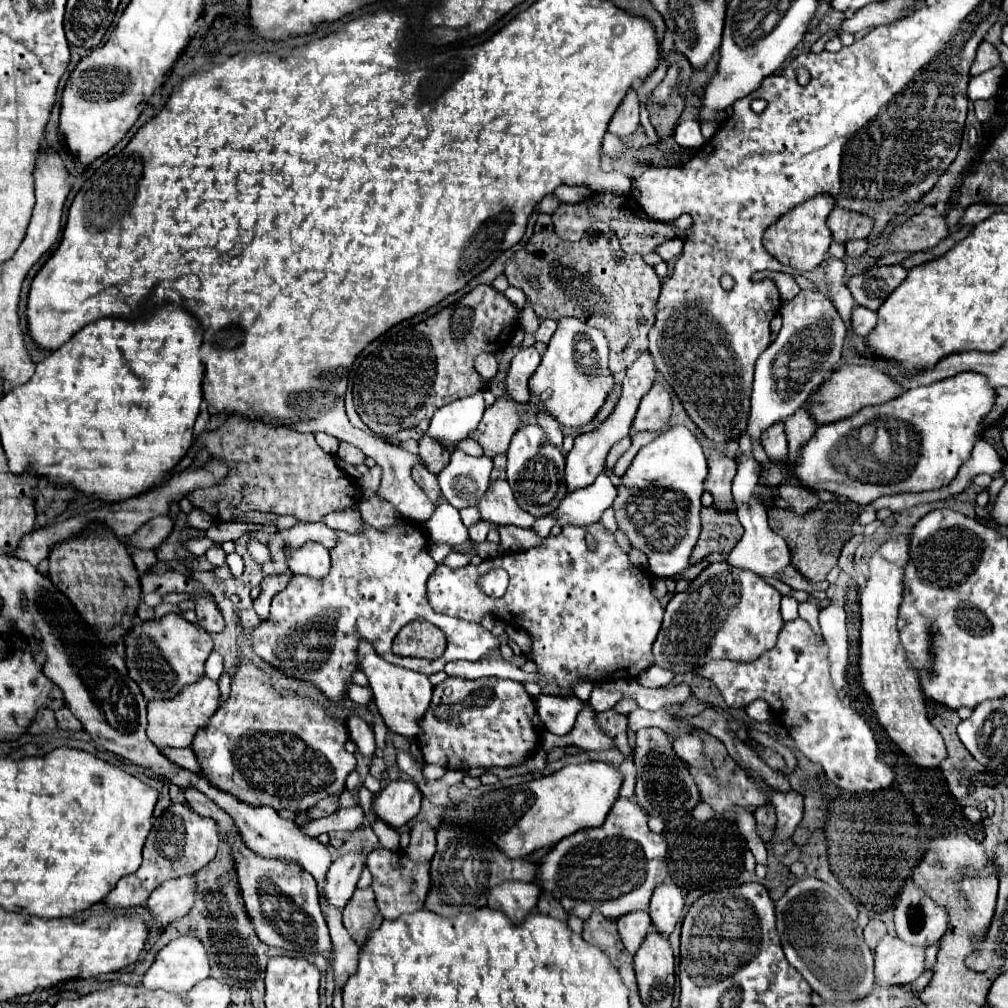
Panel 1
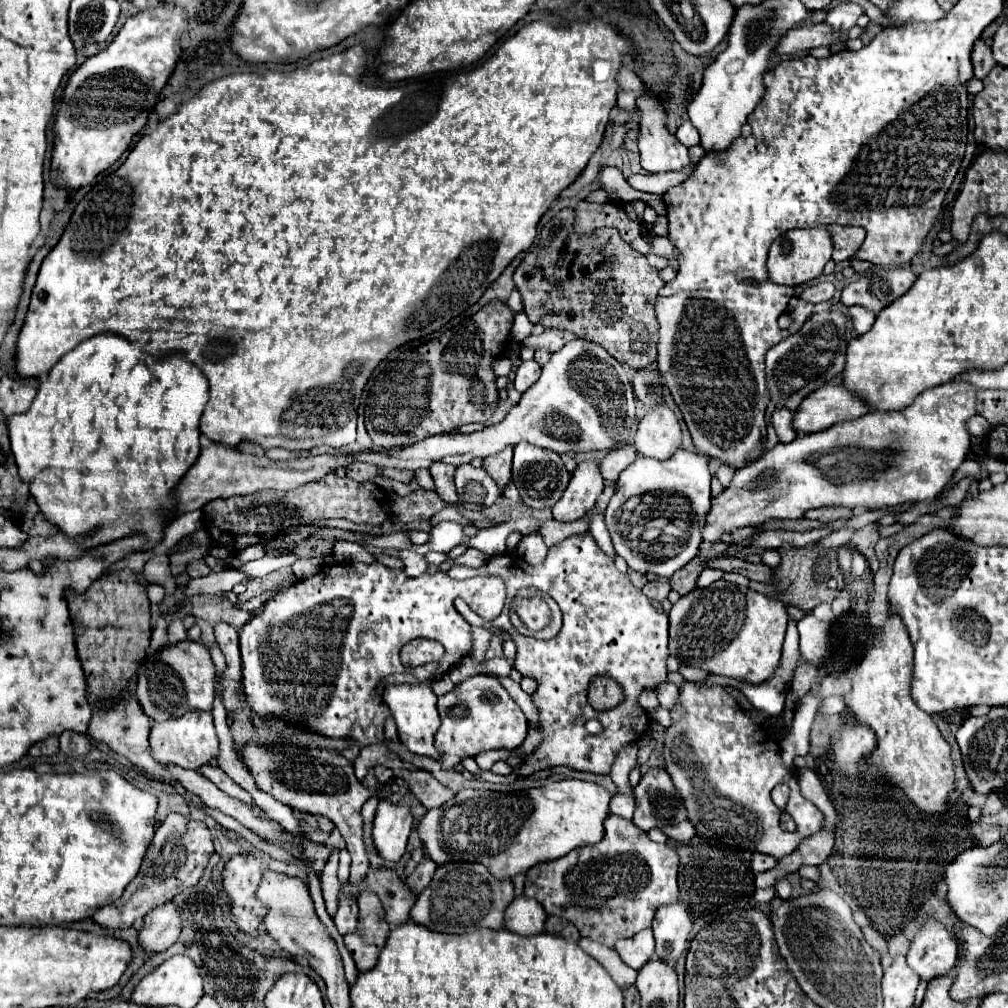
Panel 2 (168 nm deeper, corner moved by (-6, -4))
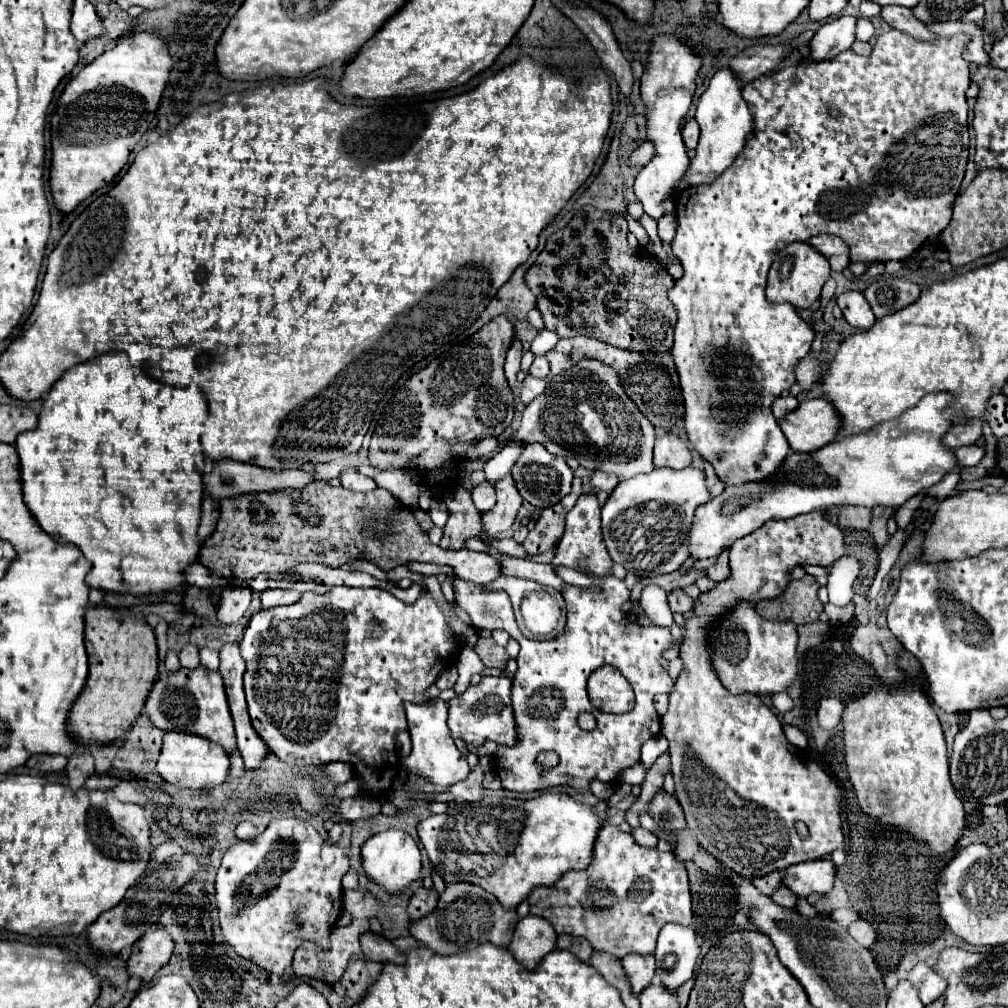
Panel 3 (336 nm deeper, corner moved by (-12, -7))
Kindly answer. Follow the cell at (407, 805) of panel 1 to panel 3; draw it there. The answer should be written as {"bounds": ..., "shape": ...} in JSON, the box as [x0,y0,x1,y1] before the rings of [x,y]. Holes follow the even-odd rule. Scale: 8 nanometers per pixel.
{"bounds":[361,829,421,893],"shape":[[[387,829],[383,833],[375,833],[373,837],[369,837],[363,843],[361,855],[363,855],[365,873],[373,881],[383,885],[389,893],[401,893],[409,883],[413,883],[421,875],[419,847],[417,847],[415,839],[411,835],[407,835],[407,831],[403,831],[403,829]]]}

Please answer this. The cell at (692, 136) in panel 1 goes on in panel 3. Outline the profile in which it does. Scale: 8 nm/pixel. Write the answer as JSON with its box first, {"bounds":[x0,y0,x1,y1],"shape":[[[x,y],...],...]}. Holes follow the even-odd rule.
{"bounds":[681,119,699,149],"shape":[[[689,119],[681,131],[683,135],[683,141],[687,145],[687,149],[695,149],[697,147],[697,141],[699,141],[699,125],[695,119]]]}

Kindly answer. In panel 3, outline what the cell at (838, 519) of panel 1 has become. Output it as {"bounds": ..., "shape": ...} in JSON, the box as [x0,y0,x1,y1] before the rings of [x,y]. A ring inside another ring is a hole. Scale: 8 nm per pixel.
{"bounds":[755,575,823,623],"shape":[[[805,575],[799,581],[791,581],[787,589],[773,597],[763,599],[755,605],[757,613],[765,619],[791,619],[793,623],[813,623],[819,619],[823,611],[823,603],[817,597],[819,583],[813,575]]]}

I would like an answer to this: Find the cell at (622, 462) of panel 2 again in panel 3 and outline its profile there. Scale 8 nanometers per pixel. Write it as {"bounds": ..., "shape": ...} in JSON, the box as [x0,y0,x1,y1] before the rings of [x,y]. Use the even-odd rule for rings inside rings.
{"bounds":[591,471,619,491],"shape":[[[595,471],[593,477],[591,477],[591,485],[597,487],[597,489],[605,489],[605,491],[613,491],[617,487],[619,479],[613,477],[611,473],[601,473],[601,471]]]}

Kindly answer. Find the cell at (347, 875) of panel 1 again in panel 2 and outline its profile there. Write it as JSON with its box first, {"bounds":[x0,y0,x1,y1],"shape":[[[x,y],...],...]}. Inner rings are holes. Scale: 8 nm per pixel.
{"bounds":[333,900,359,936],"shape":[[[339,900],[339,910],[333,918],[337,930],[341,936],[357,932],[357,922],[359,922],[359,910],[357,910],[357,902],[355,900]]]}

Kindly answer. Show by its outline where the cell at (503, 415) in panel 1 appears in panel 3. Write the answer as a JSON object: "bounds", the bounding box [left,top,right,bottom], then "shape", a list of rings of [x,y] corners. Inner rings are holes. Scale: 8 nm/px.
{"bounds":[481,473,523,539],"shape":[[[507,473],[503,479],[495,481],[493,487],[497,491],[497,505],[491,511],[481,513],[483,533],[489,535],[491,539],[495,539],[497,533],[511,529],[511,525],[521,509],[521,503],[523,503],[523,497],[517,493],[517,487],[513,485],[511,473]]]}

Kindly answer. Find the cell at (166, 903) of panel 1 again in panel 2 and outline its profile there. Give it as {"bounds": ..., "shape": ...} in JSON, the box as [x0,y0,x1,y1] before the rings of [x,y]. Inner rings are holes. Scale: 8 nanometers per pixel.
{"bounds":[139,902,181,952],"shape":[[[167,902],[155,910],[151,910],[143,926],[139,928],[139,946],[145,952],[163,952],[167,950],[181,932],[181,918],[175,908],[175,902]]]}

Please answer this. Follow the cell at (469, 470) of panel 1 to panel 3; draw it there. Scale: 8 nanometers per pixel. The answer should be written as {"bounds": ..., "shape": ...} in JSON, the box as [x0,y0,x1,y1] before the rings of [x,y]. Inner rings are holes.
{"bounds":[471,481,495,513],"shape":[[[483,481],[483,483],[475,485],[471,489],[471,497],[473,497],[475,507],[479,511],[483,511],[483,513],[493,509],[493,505],[495,505],[495,489],[493,489],[493,485],[489,481]]]}

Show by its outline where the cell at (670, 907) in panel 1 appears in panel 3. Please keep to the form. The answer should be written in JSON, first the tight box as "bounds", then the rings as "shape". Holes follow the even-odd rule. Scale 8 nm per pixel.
{"bounds":[655,923,699,991],"shape":[[[677,923],[663,925],[655,949],[657,959],[657,979],[675,991],[695,973],[695,963],[699,957],[699,943],[693,927],[683,927]]]}

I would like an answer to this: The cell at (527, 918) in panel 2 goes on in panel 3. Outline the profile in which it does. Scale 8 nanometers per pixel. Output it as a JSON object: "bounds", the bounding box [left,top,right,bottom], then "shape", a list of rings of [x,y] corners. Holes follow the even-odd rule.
{"bounds":[509,913,557,969],"shape":[[[529,913],[517,923],[513,941],[509,943],[509,951],[527,969],[533,969],[537,961],[543,959],[545,953],[555,949],[555,941],[557,941],[557,933],[549,925],[549,921],[541,917],[531,917]]]}

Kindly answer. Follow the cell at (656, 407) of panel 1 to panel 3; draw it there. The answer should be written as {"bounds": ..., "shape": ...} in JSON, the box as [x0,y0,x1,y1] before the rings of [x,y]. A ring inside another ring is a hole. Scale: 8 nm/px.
{"bounds":[653,431,691,469],"shape":[[[667,431],[665,435],[655,439],[655,457],[653,463],[657,467],[671,467],[671,469],[683,469],[691,465],[691,451],[687,445],[675,435],[673,431]]]}

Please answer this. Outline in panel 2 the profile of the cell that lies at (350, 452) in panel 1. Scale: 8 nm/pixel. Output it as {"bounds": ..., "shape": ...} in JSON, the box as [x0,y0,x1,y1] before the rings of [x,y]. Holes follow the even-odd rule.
{"bounds":[347,462,377,482],"shape":[[[353,462],[351,466],[347,466],[347,478],[355,480],[355,482],[371,482],[377,476],[377,468],[373,464],[367,462]]]}

